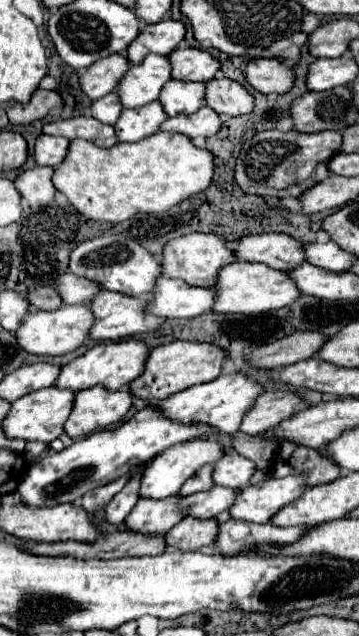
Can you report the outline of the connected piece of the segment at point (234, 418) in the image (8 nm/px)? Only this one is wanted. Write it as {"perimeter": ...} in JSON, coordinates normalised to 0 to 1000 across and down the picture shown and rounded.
{"perimeter":[[[643,586],[627,593],[604,593],[599,599],[538,605],[521,615],[499,615],[471,621],[465,627],[443,627],[426,637],[476,662],[493,662],[504,668],[582,668],[610,675],[616,681],[660,681],[666,665],[677,653],[688,649],[688,640],[716,627],[716,621],[733,618],[727,605],[699,599],[694,593],[671,586]]]}

